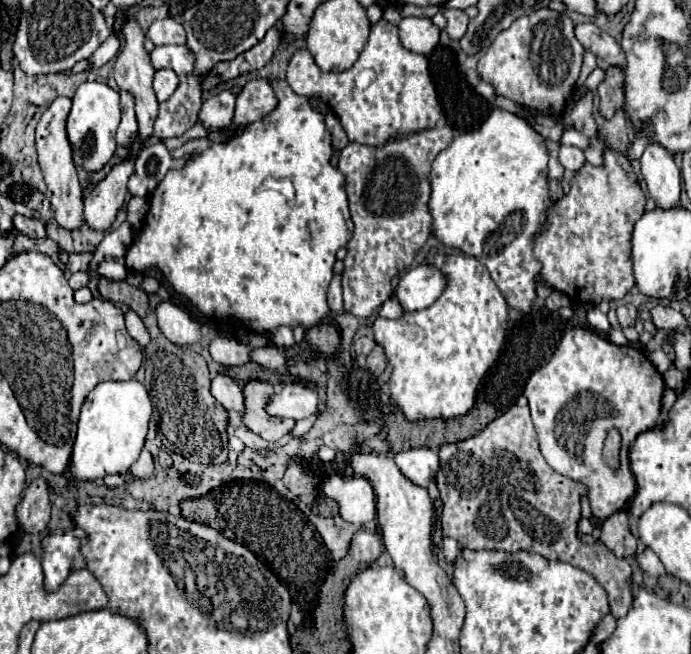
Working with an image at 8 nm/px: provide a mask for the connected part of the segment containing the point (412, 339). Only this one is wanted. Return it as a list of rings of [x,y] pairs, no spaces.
[[[430,251],[426,257],[428,265],[438,267],[448,277],[446,291],[426,309],[416,313],[406,313],[400,319],[382,319],[374,321],[374,337],[376,343],[384,349],[388,363],[392,365],[392,373],[388,379],[390,395],[394,397],[398,409],[406,417],[406,421],[424,421],[424,419],[452,419],[470,411],[476,399],[478,385],[486,371],[498,359],[498,353],[504,345],[506,327],[508,327],[508,303],[504,305],[504,295],[492,281],[488,269],[476,261],[474,257],[466,257],[462,253],[456,255],[440,255],[438,251]]]

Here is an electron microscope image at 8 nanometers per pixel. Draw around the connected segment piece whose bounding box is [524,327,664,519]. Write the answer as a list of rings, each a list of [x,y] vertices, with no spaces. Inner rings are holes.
[[[588,327],[567,329],[552,359],[544,367],[534,371],[532,377],[528,379],[524,395],[528,397],[528,403],[530,403],[532,421],[540,439],[540,451],[554,471],[570,479],[582,481],[588,487],[588,499],[590,499],[594,517],[606,519],[612,513],[626,507],[626,503],[634,497],[636,481],[632,479],[628,449],[640,433],[654,427],[660,415],[662,393],[664,393],[664,379],[640,349],[630,347],[630,345],[618,347],[610,343],[606,337],[596,335]],[[612,427],[618,427],[622,433],[620,467],[616,471],[610,469],[602,461],[604,437]]]

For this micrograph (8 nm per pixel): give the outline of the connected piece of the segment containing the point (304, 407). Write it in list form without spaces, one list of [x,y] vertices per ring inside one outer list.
[[[288,383],[276,389],[276,395],[266,405],[266,411],[276,417],[290,417],[298,421],[320,413],[318,407],[320,407],[318,391],[308,389],[300,383]]]

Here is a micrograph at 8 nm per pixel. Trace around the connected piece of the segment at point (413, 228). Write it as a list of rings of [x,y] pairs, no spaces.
[[[440,123],[432,129],[404,135],[386,145],[390,147],[370,147],[360,143],[350,143],[340,151],[338,169],[346,177],[346,193],[350,203],[350,213],[354,221],[354,235],[348,241],[342,287],[344,287],[344,309],[356,317],[368,317],[384,301],[392,297],[392,279],[410,267],[416,253],[424,247],[432,233],[432,217],[428,209],[430,199],[430,165],[440,151],[444,151],[454,139],[450,125]]]

